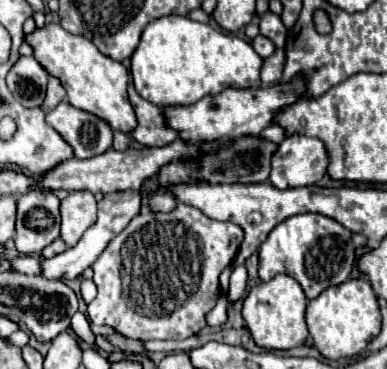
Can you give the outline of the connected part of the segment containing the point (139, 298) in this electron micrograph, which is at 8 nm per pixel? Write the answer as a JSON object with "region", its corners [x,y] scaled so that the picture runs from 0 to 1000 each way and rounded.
{"region":[[[463,550],[457,566],[437,572],[437,577],[390,577],[390,572],[370,572],[359,577],[354,588],[339,593],[339,604],[297,642],[282,653],[282,664],[271,669],[271,680],[256,691],[256,702],[240,713],[240,762],[251,772],[251,805],[230,821],[230,870],[245,875],[245,881],[276,881],[276,886],[292,886],[302,902],[313,902],[318,913],[328,919],[354,919],[354,924],[390,924],[390,919],[483,919],[504,902],[514,902],[525,886],[535,886],[535,870],[530,870],[530,854],[556,832],[561,810],[566,810],[566,745],[576,729],[587,729],[612,680],[618,680],[618,664],[628,653],[628,626],[623,615],[612,615],[607,604],[597,599],[550,599],[540,588],[530,588],[514,566],[504,561],[488,561],[478,550]]]}

